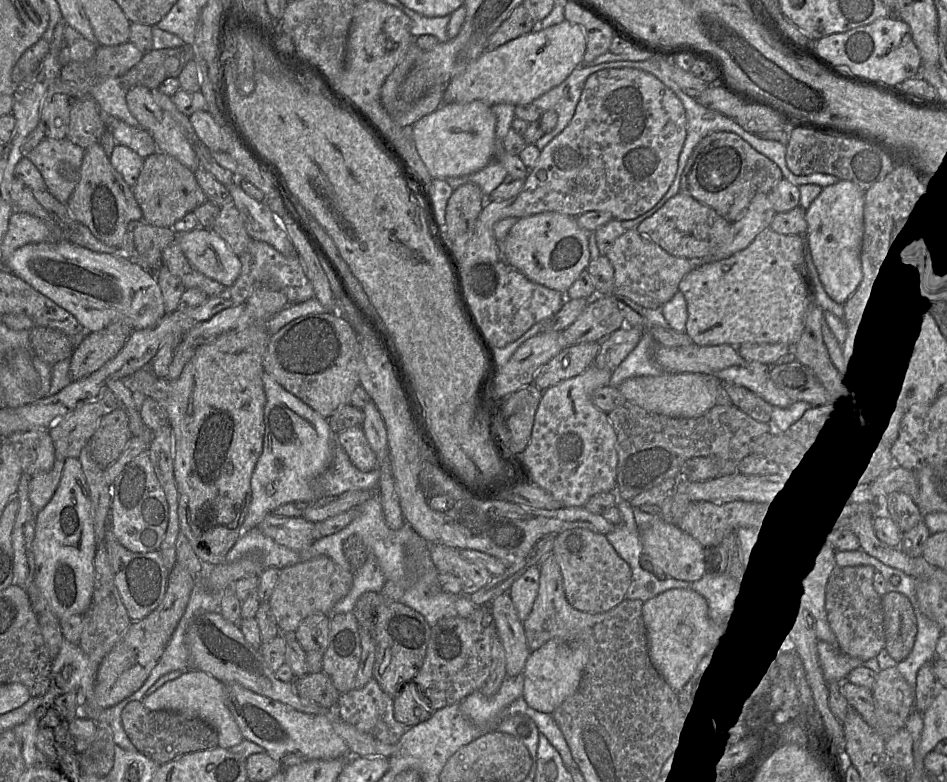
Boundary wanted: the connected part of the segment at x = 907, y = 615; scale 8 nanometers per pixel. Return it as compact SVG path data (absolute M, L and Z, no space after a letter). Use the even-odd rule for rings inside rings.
M890 591L881 596L885 650L896 661L910 653L917 634L917 621L909 599L902 593Z

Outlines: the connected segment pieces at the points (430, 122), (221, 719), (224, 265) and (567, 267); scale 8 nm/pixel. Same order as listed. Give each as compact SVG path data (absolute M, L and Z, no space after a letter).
M482 101L442 103L435 111L411 127L417 152L435 179L464 176L485 167L495 156L496 118L491 107Z
M183 671L179 677L166 682L141 701L146 708L153 711L168 710L187 718L205 721L217 731L218 747L229 749L244 739L227 705L227 685L205 671Z
M196 228L175 232L188 262L199 272L219 281L225 286L232 285L241 273L241 262L227 242L212 228Z
M544 212L523 217L511 227L507 236L498 242L501 259L523 273L529 280L552 290L566 293L583 270L587 270L591 261L589 252L589 233L581 229L576 217L557 212Z

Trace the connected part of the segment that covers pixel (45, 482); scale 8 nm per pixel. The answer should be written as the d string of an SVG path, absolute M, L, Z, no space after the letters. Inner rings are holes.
M55 456L55 461L50 471L38 473L32 477L29 486L29 500L35 520L37 514L50 502L59 485L64 461L64 458Z

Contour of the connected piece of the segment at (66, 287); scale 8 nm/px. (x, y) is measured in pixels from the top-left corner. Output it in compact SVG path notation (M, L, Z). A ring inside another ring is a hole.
M68 239L22 246L4 261L4 268L71 313L89 333L119 320L132 330L145 329L167 314L155 275L126 257L92 251Z

